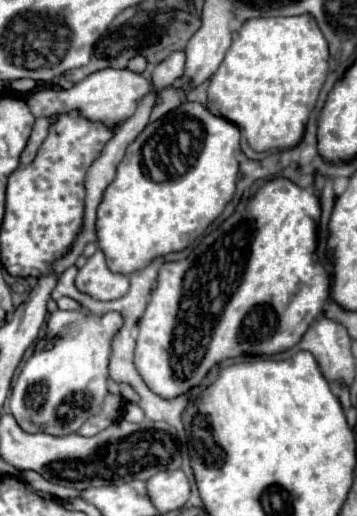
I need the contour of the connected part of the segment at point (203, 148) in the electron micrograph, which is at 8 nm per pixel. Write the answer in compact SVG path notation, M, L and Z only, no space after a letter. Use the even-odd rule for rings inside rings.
M182 102L178 108L148 124L128 146L124 160L118 164L116 178L104 190L98 206L98 248L104 252L110 272L130 276L160 256L188 248L232 200L238 180L236 154L240 156L240 132L236 124L210 116L208 108L198 102Z

